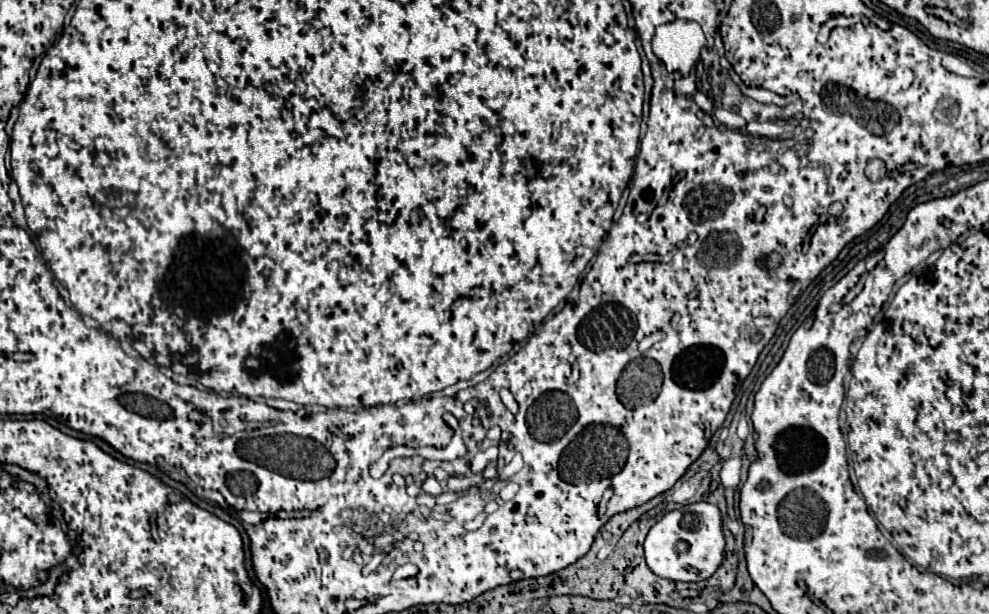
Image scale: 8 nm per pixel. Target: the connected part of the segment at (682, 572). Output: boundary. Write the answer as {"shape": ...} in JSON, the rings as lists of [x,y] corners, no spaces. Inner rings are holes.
{"shape":[[[690,503],[682,509],[666,513],[658,519],[646,541],[644,555],[648,567],[658,575],[672,581],[704,581],[716,573],[722,563],[724,533],[720,511],[712,503]]]}

